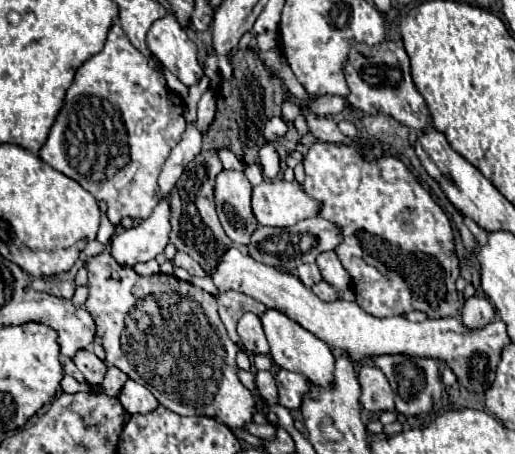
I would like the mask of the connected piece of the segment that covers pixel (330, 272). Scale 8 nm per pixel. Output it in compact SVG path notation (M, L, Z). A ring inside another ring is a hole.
M325 251L317 257L317 267L323 275L323 279L327 283L331 283L337 291L345 291L347 287L351 287L351 277L347 273L347 269L341 265L339 257L335 251Z

